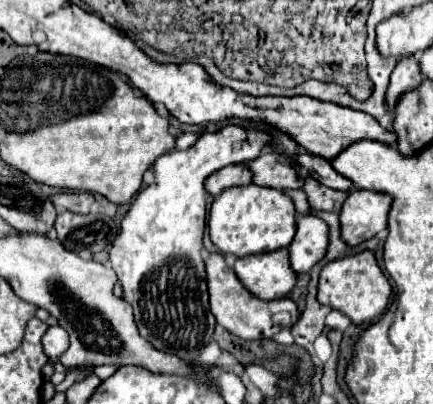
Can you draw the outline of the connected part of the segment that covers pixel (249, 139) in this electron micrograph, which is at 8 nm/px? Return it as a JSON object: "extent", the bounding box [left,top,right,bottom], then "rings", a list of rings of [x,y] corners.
{"extent":[110,126,270,360],"rings":[[[224,126],[216,134],[202,134],[198,142],[174,154],[164,154],[154,162],[154,184],[144,188],[132,202],[128,214],[120,224],[120,234],[110,248],[110,264],[122,284],[124,300],[134,308],[134,320],[140,336],[146,338],[156,350],[170,352],[182,360],[196,360],[200,348],[204,348],[214,334],[216,318],[210,312],[206,272],[202,258],[202,236],[206,220],[206,190],[204,180],[224,166],[254,160],[270,136],[266,132],[246,130],[244,126]]]}

